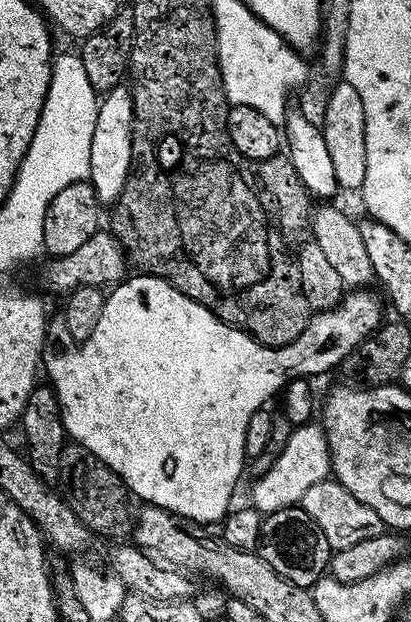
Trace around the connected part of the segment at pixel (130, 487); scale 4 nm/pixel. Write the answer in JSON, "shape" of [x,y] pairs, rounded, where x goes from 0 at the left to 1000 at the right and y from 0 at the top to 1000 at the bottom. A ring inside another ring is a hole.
{"shape":[[[336,441],[285,455],[258,473],[258,487],[243,502],[243,514],[234,514],[234,527],[224,527],[224,540],[214,540],[202,550],[182,550],[161,523],[144,526],[144,535],[136,540],[114,537],[112,555],[102,558],[97,588],[107,601],[122,606],[114,608],[119,619],[129,621],[141,638],[141,648],[151,658],[151,680],[163,699],[187,715],[214,720],[214,727],[224,727],[224,733],[253,740],[253,746],[263,746],[263,752],[273,752],[273,759],[282,759],[282,765],[292,765],[292,772],[307,780],[309,789],[328,802],[345,801],[336,804],[370,814],[387,814],[421,826],[462,833],[470,839],[494,842],[523,839],[523,842],[530,842],[547,834],[562,818],[560,805],[569,801],[569,786],[579,781],[579,767],[586,765],[589,756],[594,762],[594,751],[603,743],[599,722],[594,720],[594,695],[603,695],[603,675],[613,675],[613,669],[650,651],[647,645],[667,632],[674,635],[708,609],[752,609],[754,601],[793,601],[800,595],[820,596],[847,571],[859,569],[861,561],[903,534],[932,523],[929,489],[895,468],[876,463],[854,465],[835,477],[827,490],[815,492],[810,498],[779,498],[757,503],[740,534],[730,534],[730,540],[720,540],[720,547],[710,547],[710,553],[645,556],[625,550],[620,543],[608,543],[594,532],[577,531],[572,524],[540,518],[506,495],[467,484],[428,463],[418,463],[418,457],[375,447],[367,441]]]}

